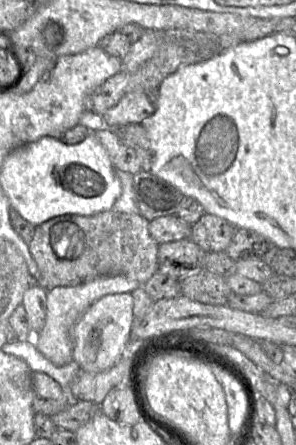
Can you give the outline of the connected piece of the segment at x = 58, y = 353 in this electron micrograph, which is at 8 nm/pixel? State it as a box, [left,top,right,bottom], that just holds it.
[36,275,140,366]

